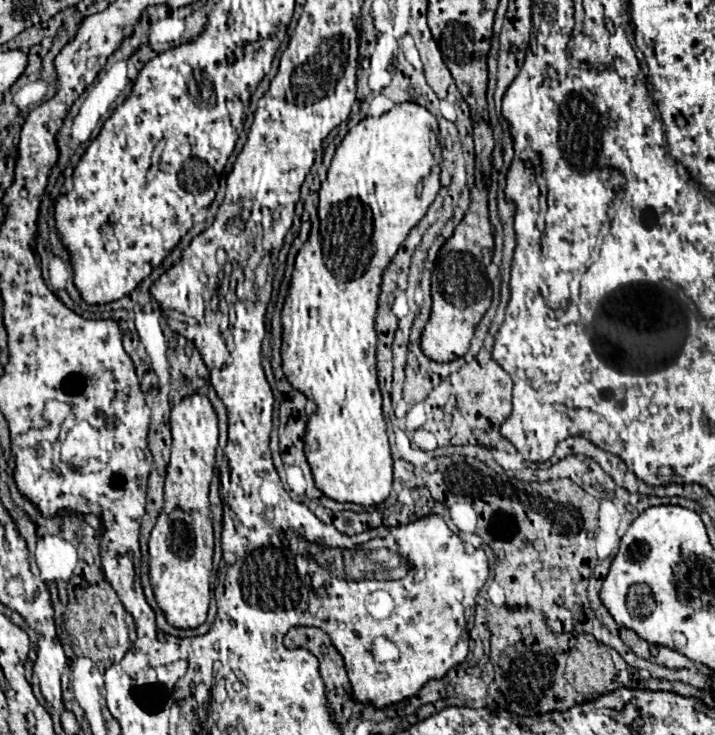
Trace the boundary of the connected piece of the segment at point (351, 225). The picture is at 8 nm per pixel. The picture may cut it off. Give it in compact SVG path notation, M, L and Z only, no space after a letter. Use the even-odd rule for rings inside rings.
M400 103L394 105L388 113L382 117L366 117L360 121L354 129L348 131L348 135L342 139L340 147L334 153L332 165L328 169L328 177L322 183L320 189L320 205L318 205L318 215L320 215L320 229L318 229L318 241L308 239L304 247L300 249L296 257L296 267L292 273L292 283L288 289L288 297L282 309L282 369L286 379L294 389L306 395L306 399L316 403L316 413L308 417L306 423L306 457L314 473L316 487L330 499L340 501L340 503L356 503L356 505L380 505L388 499L392 491L392 479L394 479L394 459L390 453L388 445L388 435L386 435L386 423L382 415L382 393L378 387L378 369L376 369L376 349L378 349L378 333L376 333L376 309L378 309L378 297L380 297L380 281L384 275L384 269L388 269L392 257L408 237L410 229L420 223L420 219L426 215L428 207L436 199L440 191L440 161L442 161L442 145L438 141L438 121L436 117L424 109L422 105L416 103Z

